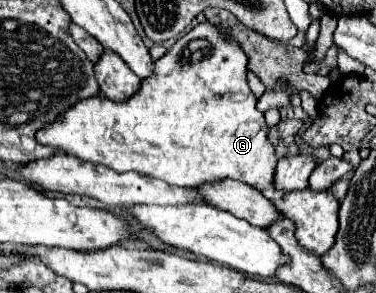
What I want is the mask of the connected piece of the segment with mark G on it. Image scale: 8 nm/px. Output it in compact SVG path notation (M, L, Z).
M207 22L197 24L189 34L181 36L171 50L155 60L153 74L141 80L141 88L125 102L109 100L107 96L91 96L75 102L63 114L59 114L51 124L37 132L37 140L51 148L57 148L79 160L89 160L93 164L103 164L115 172L135 170L151 178L159 178L173 186L189 186L203 182L215 182L219 178L235 178L257 186L283 214L295 222L297 242L321 258L335 240L337 232L337 212L339 202L331 192L303 192L283 194L273 188L273 168L277 164L273 146L267 140L267 128L263 114L255 108L257 98L247 86L247 56L241 52L239 44L225 42L219 30Z

